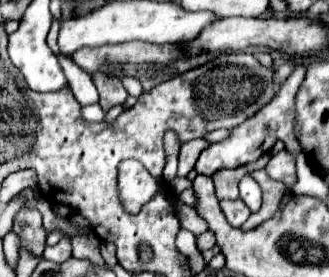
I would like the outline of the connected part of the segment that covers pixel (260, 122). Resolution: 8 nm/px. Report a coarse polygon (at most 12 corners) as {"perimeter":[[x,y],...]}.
{"perimeter":[[297,66],[257,114],[201,152],[197,172],[255,162],[275,140],[299,154],[295,94]]}

